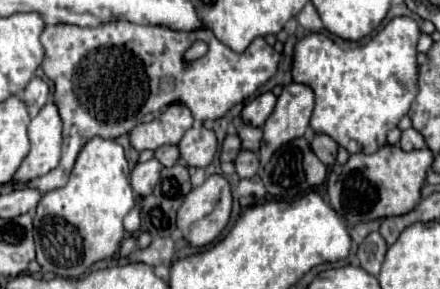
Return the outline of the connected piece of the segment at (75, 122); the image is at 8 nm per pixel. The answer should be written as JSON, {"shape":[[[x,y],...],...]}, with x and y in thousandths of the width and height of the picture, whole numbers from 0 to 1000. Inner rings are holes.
{"shape":[[[298,73],[230,80],[225,93],[193,93],[193,100],[175,87],[152,87],[152,80],[102,87],[93,114],[93,149],[102,163],[102,204],[93,218],[93,239],[107,260],[107,273],[125,287],[120,356],[130,363],[139,419],[143,419],[143,536],[139,536],[134,571],[107,606],[84,612],[61,633],[61,647],[80,647],[93,668],[120,661],[152,633],[157,599],[170,571],[170,550],[202,481],[211,474],[266,481],[270,467],[298,460],[316,426],[357,412],[393,356],[430,370],[439,391],[439,412],[448,419],[498,412],[530,363],[570,336],[598,287],[607,287],[625,260],[634,204],[639,204],[639,190],[598,128],[580,135],[561,163],[561,176],[534,183],[530,170],[507,156],[475,100],[420,114],[420,107],[389,107],[380,93],[307,87]],[[448,142],[466,142],[475,156],[475,176],[452,204],[420,211],[420,176]]]}

